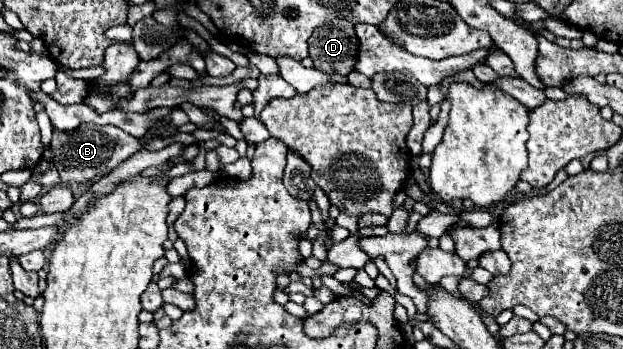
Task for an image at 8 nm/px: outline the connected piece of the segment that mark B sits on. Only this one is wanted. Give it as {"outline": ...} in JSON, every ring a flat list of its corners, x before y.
{"outline":[[82,123,74,131,54,131,52,133,52,159,50,163,58,169,62,185,82,185,92,183,108,175,116,165,126,161,136,151,144,149,144,141,128,135,114,125,94,125]]}

